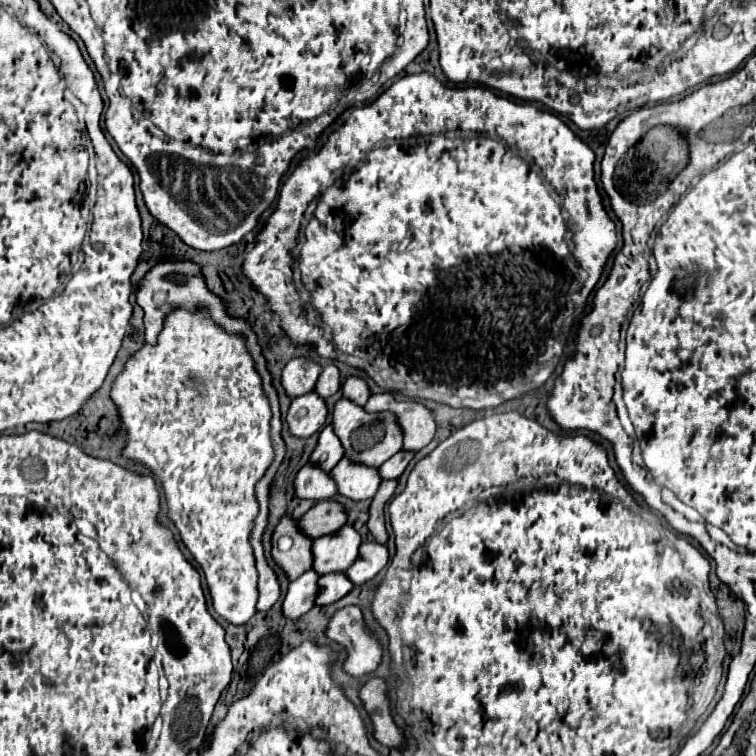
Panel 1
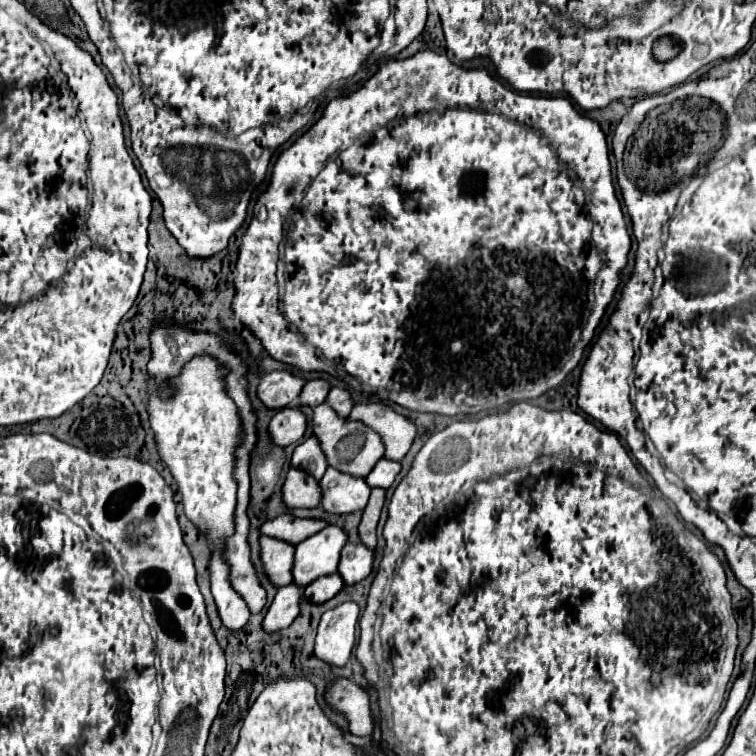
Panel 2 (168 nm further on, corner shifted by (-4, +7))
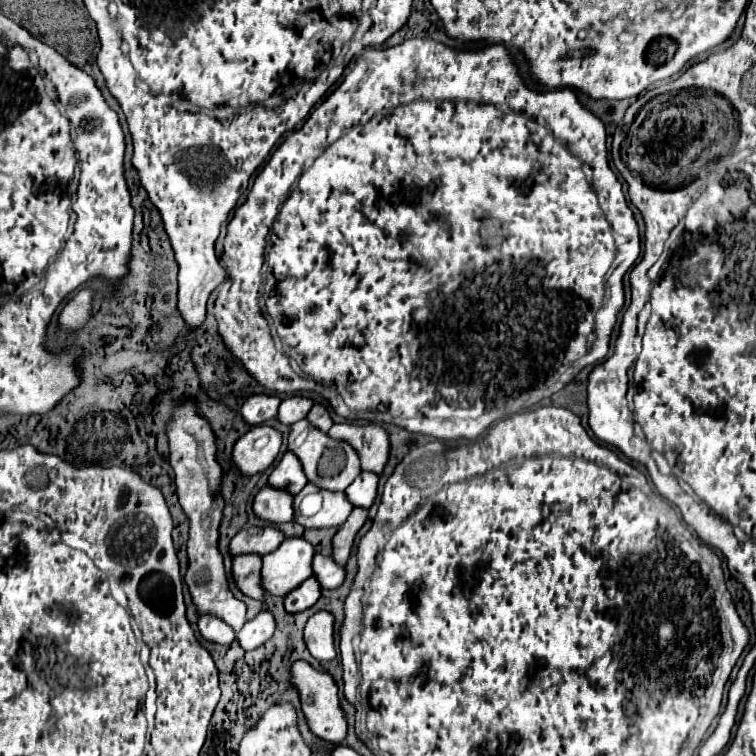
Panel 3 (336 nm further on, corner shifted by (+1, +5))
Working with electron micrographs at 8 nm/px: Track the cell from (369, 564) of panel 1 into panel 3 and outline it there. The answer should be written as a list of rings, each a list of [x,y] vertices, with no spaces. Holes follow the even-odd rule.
[[[315,555],[311,561],[313,567],[313,577],[317,579],[321,589],[337,589],[343,583],[343,567],[335,565],[335,561],[331,557],[323,557],[323,555]]]

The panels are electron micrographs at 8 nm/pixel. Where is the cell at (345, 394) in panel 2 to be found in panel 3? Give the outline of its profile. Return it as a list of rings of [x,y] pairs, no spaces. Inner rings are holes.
[[[313,405],[311,411],[307,413],[307,421],[313,427],[317,427],[319,431],[323,431],[323,433],[327,433],[329,427],[333,425],[333,421],[331,421],[331,417],[329,417],[329,413],[327,413],[327,409],[323,405]]]

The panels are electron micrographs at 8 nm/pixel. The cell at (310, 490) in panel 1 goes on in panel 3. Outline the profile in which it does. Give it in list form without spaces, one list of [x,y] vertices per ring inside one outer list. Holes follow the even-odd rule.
[[[263,487],[253,499],[253,513],[269,523],[285,523],[293,519],[293,495],[273,487]]]

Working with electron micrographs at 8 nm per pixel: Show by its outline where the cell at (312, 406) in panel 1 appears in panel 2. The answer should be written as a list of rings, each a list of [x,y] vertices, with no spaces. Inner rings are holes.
[[[284,407],[270,421],[270,435],[276,445],[286,447],[304,437],[308,429],[308,417],[300,407]]]

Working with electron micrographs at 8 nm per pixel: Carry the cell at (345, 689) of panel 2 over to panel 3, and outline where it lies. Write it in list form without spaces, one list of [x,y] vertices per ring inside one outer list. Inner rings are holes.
[[[295,661],[291,665],[291,679],[289,681],[299,693],[301,709],[303,709],[303,715],[307,719],[309,731],[319,739],[325,739],[331,743],[341,743],[345,739],[345,733],[347,733],[347,721],[345,721],[345,713],[339,707],[337,685],[335,685],[333,677],[325,671],[313,669],[307,661]]]

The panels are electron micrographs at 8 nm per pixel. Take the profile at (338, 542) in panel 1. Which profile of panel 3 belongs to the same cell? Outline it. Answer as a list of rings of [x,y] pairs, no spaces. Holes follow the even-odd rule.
[[[285,539],[273,553],[263,555],[263,567],[261,567],[261,587],[275,597],[285,597],[291,589],[295,589],[301,581],[311,577],[311,559],[315,551],[305,539]]]

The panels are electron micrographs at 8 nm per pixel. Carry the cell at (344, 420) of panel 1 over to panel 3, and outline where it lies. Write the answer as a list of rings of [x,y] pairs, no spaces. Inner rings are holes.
[[[305,419],[295,423],[295,425],[291,425],[287,449],[291,453],[295,453],[297,459],[301,461],[307,481],[317,485],[319,489],[345,491],[347,485],[361,473],[359,459],[357,459],[355,451],[351,451],[351,447],[347,447],[347,443],[339,443],[339,441],[331,439],[327,433],[311,427],[311,423],[307,423]]]

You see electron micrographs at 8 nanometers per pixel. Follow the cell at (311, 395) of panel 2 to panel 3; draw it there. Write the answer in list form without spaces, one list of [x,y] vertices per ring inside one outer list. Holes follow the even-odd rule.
[[[293,395],[293,397],[287,397],[281,401],[279,405],[279,411],[277,411],[277,419],[285,425],[293,425],[301,419],[305,419],[307,411],[311,409],[311,399],[307,397],[299,397],[299,395]]]

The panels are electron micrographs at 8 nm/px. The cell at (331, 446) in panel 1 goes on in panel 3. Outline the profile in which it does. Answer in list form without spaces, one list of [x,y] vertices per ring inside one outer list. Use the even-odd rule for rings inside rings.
[[[285,453],[279,465],[271,471],[267,485],[273,489],[285,489],[291,495],[297,495],[307,485],[307,479],[303,479],[303,467],[299,459],[295,459],[295,455],[291,453]]]

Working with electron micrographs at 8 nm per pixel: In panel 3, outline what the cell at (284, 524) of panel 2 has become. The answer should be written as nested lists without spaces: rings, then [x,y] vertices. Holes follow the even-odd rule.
[[[243,527],[231,541],[229,541],[229,553],[233,557],[255,553],[255,555],[267,555],[279,547],[283,541],[283,533],[273,527]]]

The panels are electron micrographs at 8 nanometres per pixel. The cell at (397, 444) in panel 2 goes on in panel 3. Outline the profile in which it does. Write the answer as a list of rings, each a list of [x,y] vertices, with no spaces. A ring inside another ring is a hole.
[[[341,423],[341,425],[333,425],[327,431],[327,435],[331,439],[349,443],[359,455],[363,471],[371,471],[377,475],[383,471],[389,457],[389,435],[385,433],[383,427],[373,423],[369,425]]]

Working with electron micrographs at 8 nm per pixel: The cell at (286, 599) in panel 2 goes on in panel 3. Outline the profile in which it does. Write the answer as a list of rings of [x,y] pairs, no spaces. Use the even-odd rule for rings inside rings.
[[[261,611],[253,621],[247,621],[243,629],[237,633],[237,643],[245,649],[257,649],[261,647],[275,631],[275,621],[269,611]]]

